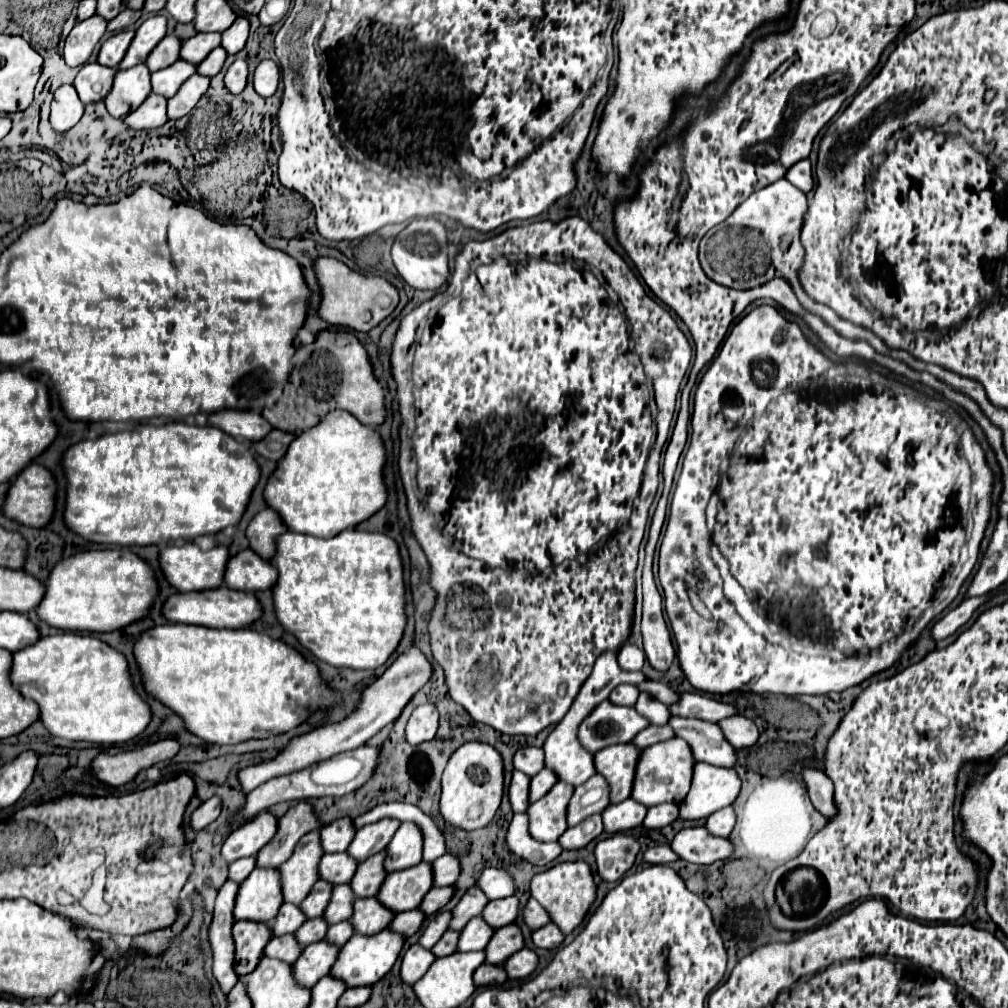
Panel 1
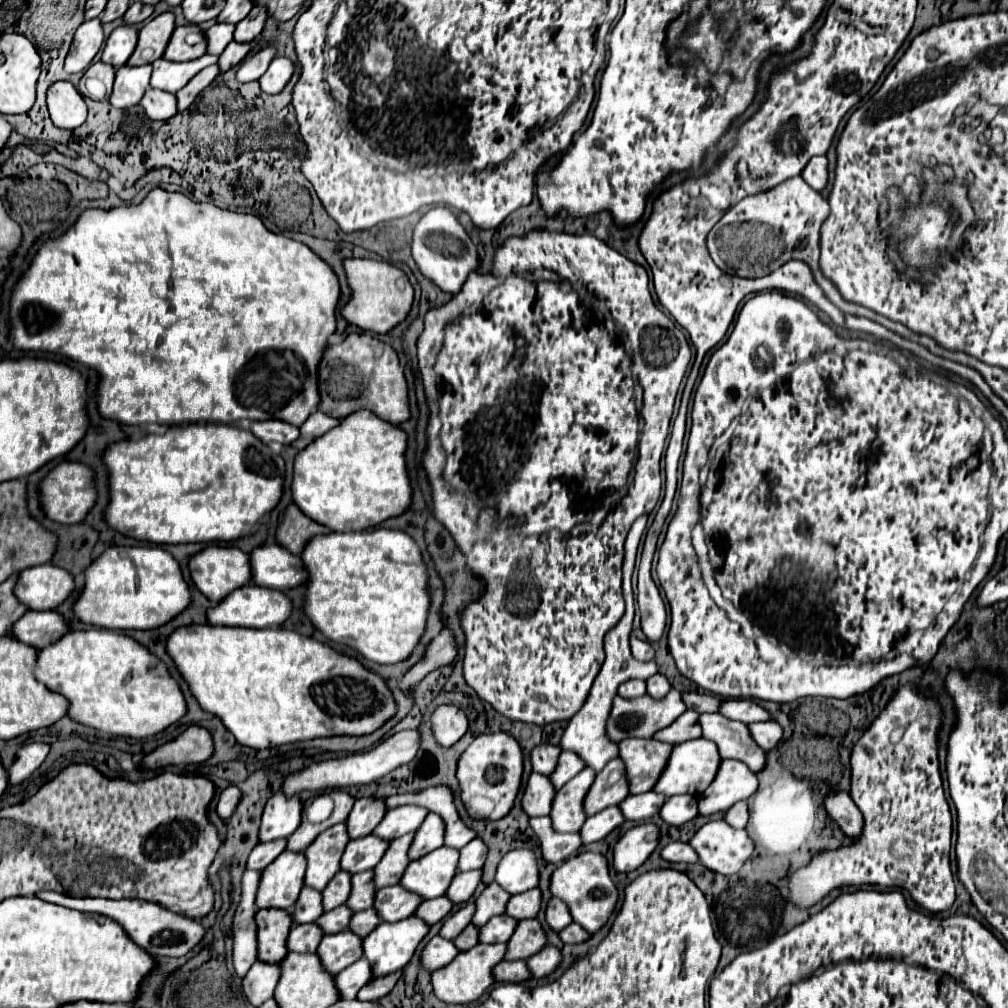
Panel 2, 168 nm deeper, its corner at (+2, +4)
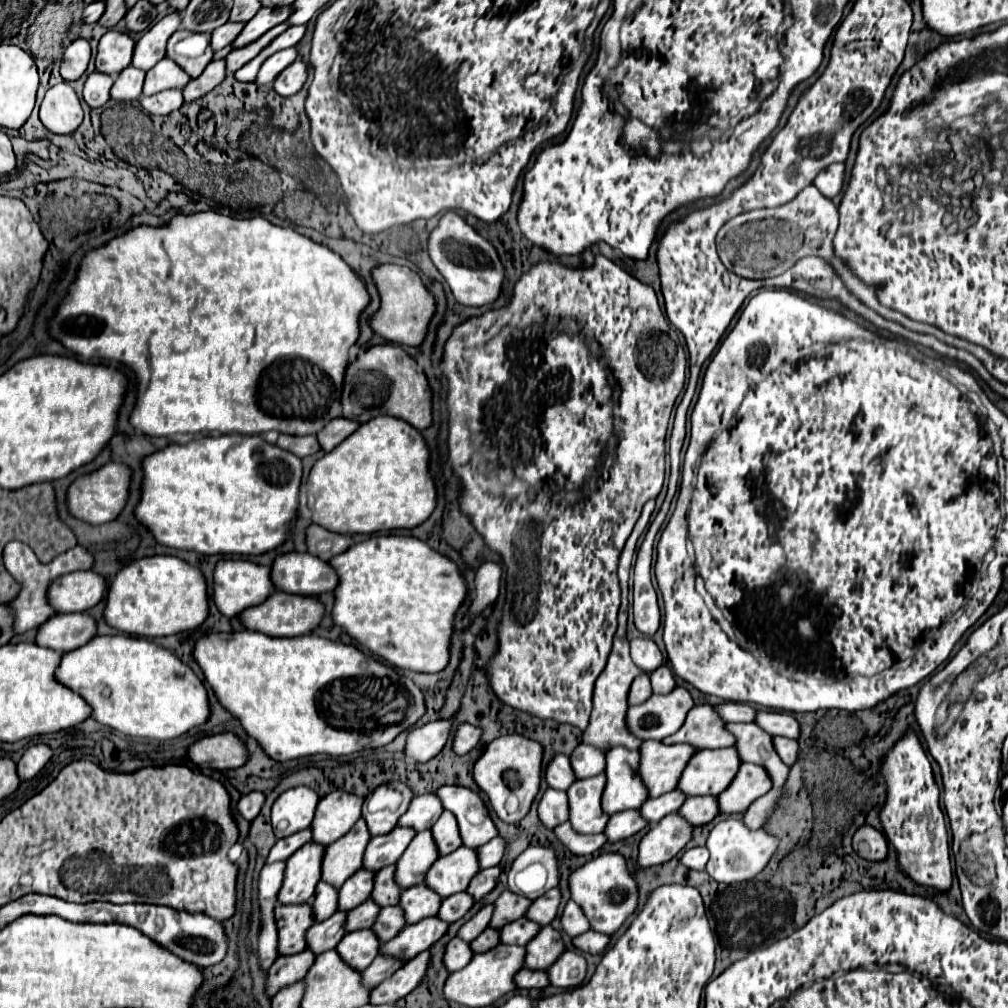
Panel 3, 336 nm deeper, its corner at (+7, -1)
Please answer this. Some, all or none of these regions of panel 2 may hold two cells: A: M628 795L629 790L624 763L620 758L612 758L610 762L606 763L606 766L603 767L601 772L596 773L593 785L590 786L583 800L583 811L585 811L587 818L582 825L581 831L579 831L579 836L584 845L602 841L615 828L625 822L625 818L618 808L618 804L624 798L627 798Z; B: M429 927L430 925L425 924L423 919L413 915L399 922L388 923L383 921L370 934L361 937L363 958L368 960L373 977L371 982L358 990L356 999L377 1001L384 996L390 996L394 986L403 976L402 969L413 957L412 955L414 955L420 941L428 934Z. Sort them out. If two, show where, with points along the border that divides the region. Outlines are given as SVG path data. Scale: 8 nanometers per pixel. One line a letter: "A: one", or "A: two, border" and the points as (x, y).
A: two, border (617, 805), (610, 805), (587, 817)
B: two, border (401, 971), (398, 970), (385, 976), (373, 977)

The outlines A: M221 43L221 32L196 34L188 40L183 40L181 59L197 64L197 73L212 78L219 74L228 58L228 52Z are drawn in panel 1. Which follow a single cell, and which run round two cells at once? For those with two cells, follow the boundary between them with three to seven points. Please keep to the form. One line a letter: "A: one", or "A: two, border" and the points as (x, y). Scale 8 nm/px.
A: two, border (221, 45), (216, 46), (197, 65)

